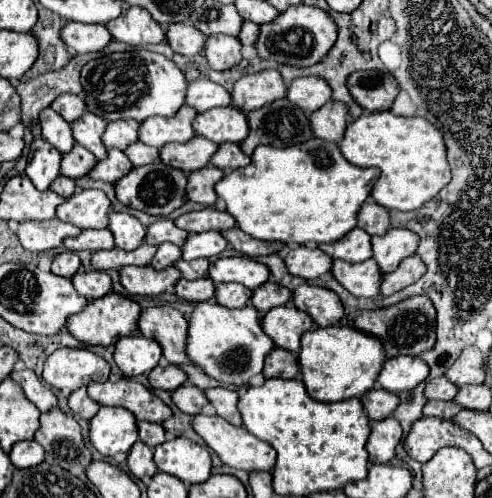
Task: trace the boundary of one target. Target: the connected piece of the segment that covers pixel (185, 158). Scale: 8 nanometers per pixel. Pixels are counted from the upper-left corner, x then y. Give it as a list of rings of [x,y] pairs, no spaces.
[[[192,137],[188,143],[166,143],[160,147],[160,161],[168,167],[190,173],[208,165],[210,155],[218,149],[216,143],[210,143],[204,137]]]

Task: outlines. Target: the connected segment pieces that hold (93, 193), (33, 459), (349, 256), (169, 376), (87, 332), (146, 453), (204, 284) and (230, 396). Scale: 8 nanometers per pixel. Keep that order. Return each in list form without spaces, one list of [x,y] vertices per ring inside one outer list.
[[[98,189],[78,191],[56,207],[60,221],[72,223],[80,229],[104,229],[110,213],[108,197]]]
[[[20,441],[12,447],[12,451],[8,453],[10,461],[14,463],[16,469],[28,469],[34,465],[40,465],[44,461],[44,453],[42,447],[34,441]]]
[[[358,227],[352,229],[350,233],[346,233],[342,239],[338,239],[334,243],[324,243],[318,247],[332,259],[344,259],[350,263],[360,263],[360,261],[366,261],[372,257],[370,235],[366,235],[366,231],[362,231]]]
[[[168,365],[168,367],[156,367],[150,371],[148,375],[148,381],[154,389],[164,389],[164,391],[174,391],[176,387],[184,385],[188,381],[186,373],[174,365]]]
[[[108,293],[102,299],[94,299],[86,305],[86,309],[82,309],[76,315],[70,315],[70,319],[66,321],[66,329],[84,345],[114,345],[120,337],[128,337],[128,335],[136,335],[138,329],[138,317],[140,317],[140,305],[124,295],[118,293]]]
[[[136,441],[128,453],[128,469],[130,475],[134,475],[136,479],[148,481],[152,479],[152,475],[158,471],[154,465],[154,457],[152,457],[152,449],[146,447],[142,441]]]
[[[206,277],[202,279],[196,279],[196,281],[186,281],[186,279],[180,279],[176,285],[176,295],[184,301],[208,301],[212,295],[214,295],[214,283]]]
[[[216,387],[216,389],[206,389],[204,393],[206,393],[208,401],[214,405],[216,415],[220,415],[222,419],[226,419],[232,425],[240,425],[242,423],[242,419],[238,415],[238,409],[236,409],[236,403],[238,403],[238,393],[236,391],[230,391],[230,389],[224,389],[224,387]]]

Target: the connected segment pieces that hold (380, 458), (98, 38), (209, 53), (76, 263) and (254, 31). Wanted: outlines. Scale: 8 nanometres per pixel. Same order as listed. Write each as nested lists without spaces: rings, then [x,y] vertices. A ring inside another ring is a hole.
[[[394,417],[372,421],[372,433],[366,443],[370,463],[388,463],[394,457],[394,449],[402,439],[402,427]]]
[[[66,23],[60,29],[64,45],[72,53],[92,53],[104,49],[112,39],[104,25],[86,25],[86,23]]]
[[[212,35],[204,43],[204,57],[208,65],[216,71],[232,69],[242,61],[240,55],[240,43],[236,37],[230,35]]]
[[[64,251],[64,253],[58,253],[52,259],[52,273],[54,275],[60,275],[60,277],[68,277],[70,279],[78,269],[80,269],[80,259],[78,259],[76,253]]]
[[[244,21],[242,29],[238,33],[238,39],[240,39],[242,45],[254,45],[254,41],[258,39],[258,25],[254,25],[250,21]]]

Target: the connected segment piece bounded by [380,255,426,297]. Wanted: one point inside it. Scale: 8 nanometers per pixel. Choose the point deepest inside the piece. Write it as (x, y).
(411, 269)

